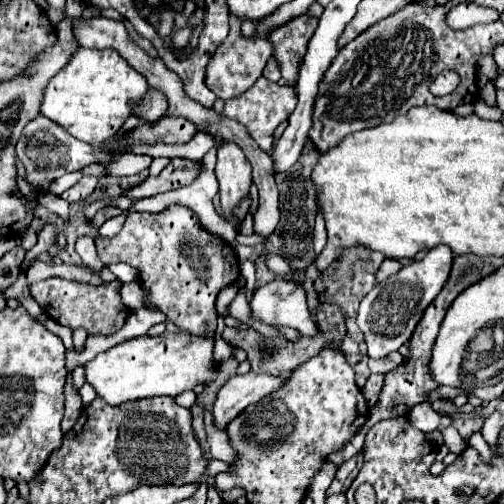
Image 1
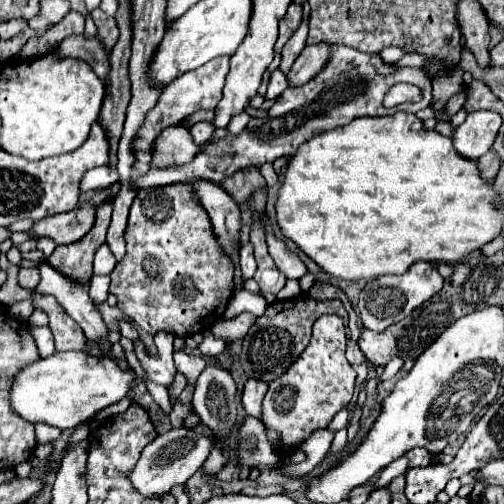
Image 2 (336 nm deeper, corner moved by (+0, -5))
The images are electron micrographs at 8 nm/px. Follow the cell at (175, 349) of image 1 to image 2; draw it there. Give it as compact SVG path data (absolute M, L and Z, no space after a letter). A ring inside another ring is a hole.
M55 352L21 368L9 392L11 408L17 416L31 424L47 424L69 430L95 416L99 410L119 402L135 384L135 372L123 372L109 358L93 358L89 354Z

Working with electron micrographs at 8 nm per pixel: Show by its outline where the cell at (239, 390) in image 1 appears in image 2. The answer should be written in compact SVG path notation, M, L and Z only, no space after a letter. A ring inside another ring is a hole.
M171 428L167 432L159 432L159 436L147 444L141 452L141 458L133 466L129 480L133 488L143 494L145 498L161 498L171 492L173 486L185 484L207 460L207 454L211 450L211 436L197 436L193 432L187 432L181 428Z

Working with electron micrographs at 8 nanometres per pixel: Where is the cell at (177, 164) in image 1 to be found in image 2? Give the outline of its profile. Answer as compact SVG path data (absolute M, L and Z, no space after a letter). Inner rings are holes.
M83 204L67 214L37 220L27 234L33 240L51 238L55 244L73 244L91 230L91 210L83 210Z

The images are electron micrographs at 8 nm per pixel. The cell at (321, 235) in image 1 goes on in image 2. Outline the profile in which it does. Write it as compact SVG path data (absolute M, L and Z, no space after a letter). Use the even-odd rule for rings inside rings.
M287 280L284 288L277 294L277 300L289 300L302 294L298 280Z

